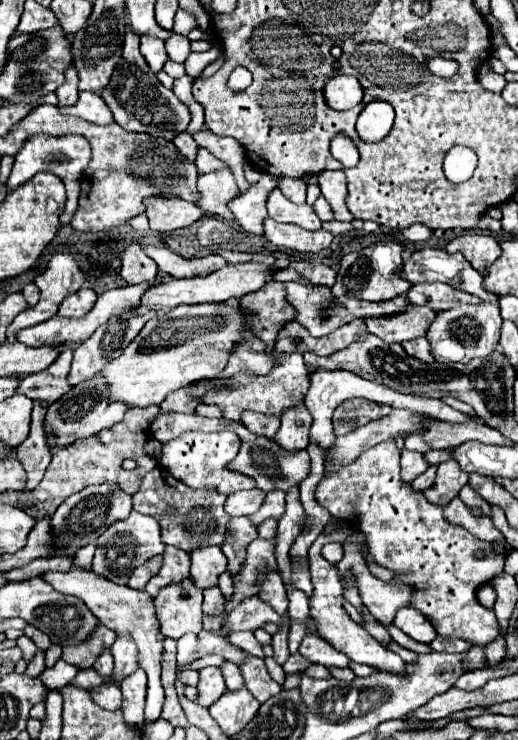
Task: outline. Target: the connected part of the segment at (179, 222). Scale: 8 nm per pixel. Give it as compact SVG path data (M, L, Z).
M151 196L145 200L149 228L155 232L173 232L179 228L187 228L203 216L203 210L181 198L159 198Z

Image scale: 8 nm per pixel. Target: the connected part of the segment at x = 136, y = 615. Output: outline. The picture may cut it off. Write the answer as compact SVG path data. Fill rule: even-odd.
M73 568L71 572L47 572L43 578L59 592L71 594L81 598L87 608L99 618L101 624L105 624L109 630L113 630L117 636L131 636L137 652L139 652L139 668L145 670L147 674L147 706L145 706L145 720L153 722L159 718L161 708L163 708L163 686L159 680L161 674L161 654L163 654L163 640L165 636L159 630L159 622L155 618L155 608L153 608L153 598L147 596L147 592L131 590L129 586L117 586L111 584L109 580L99 580L93 572L83 572Z

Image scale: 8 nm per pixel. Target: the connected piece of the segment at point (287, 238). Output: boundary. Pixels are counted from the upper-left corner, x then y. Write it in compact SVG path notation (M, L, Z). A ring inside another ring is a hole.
M271 218L265 220L265 238L271 244L277 246L285 246L289 250L297 250L297 252L319 252L325 250L331 240L333 234L327 230L315 230L315 232L307 232L299 226L293 224L279 224Z

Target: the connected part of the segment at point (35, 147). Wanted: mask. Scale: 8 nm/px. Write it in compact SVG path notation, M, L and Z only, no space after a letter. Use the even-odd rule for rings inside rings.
M33 134L25 140L23 148L15 156L15 164L7 182L7 188L13 190L43 168L63 168L63 184L67 188L67 204L65 204L65 214L61 216L63 224L71 222L71 216L77 210L77 198L79 198L79 180L91 160L91 146L85 136L79 134L61 134L61 136L51 136L51 134Z

